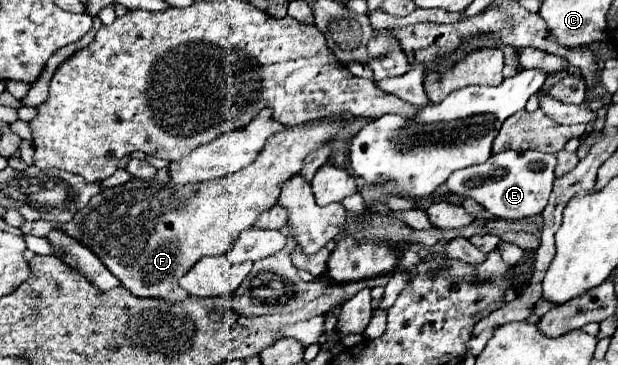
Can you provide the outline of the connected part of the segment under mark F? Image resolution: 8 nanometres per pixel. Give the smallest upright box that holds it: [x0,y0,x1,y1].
[21,116,343,302]

